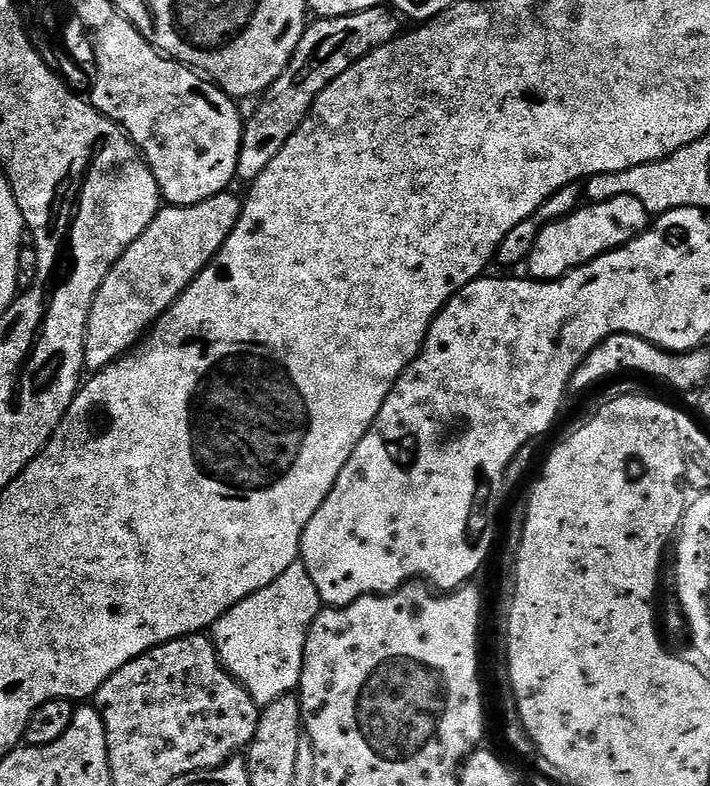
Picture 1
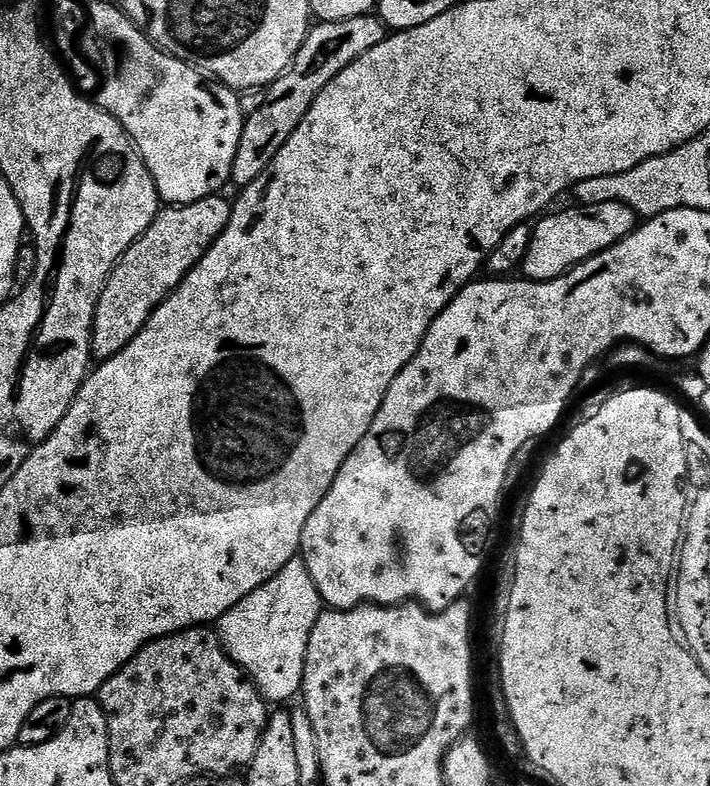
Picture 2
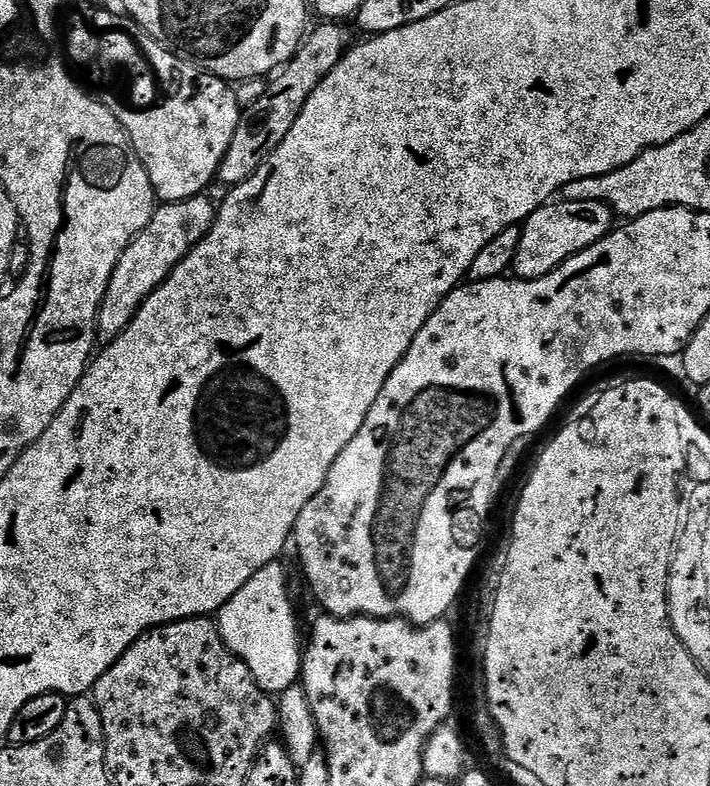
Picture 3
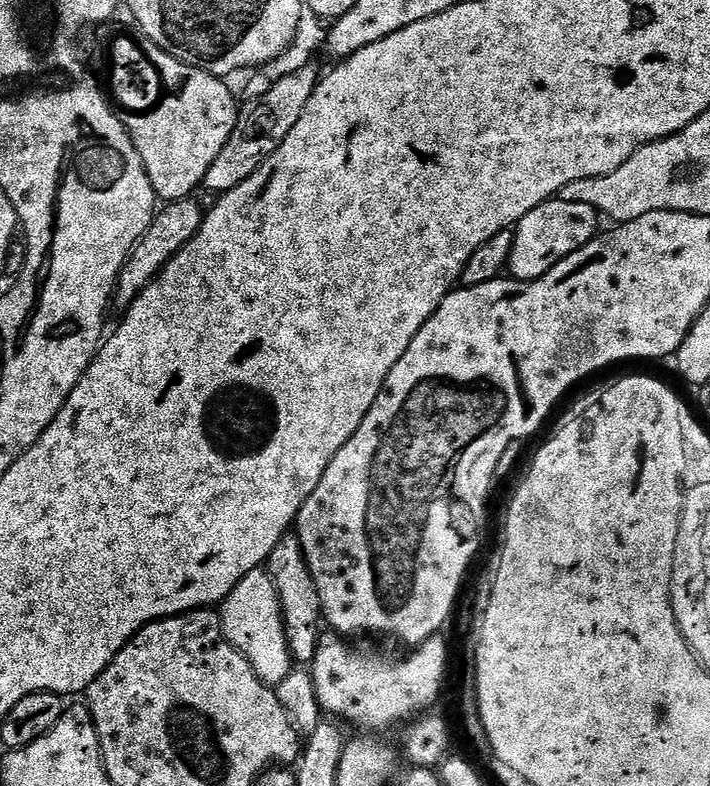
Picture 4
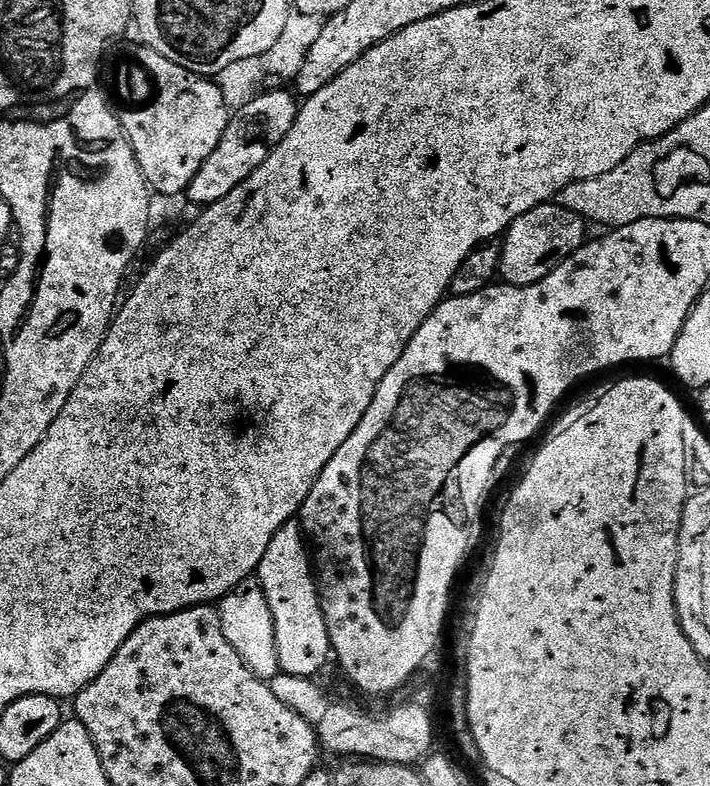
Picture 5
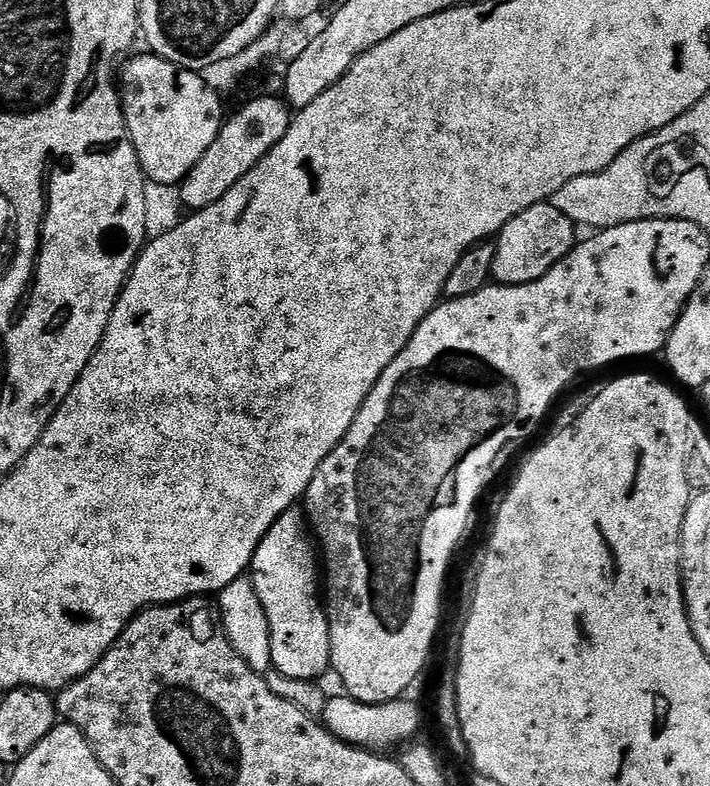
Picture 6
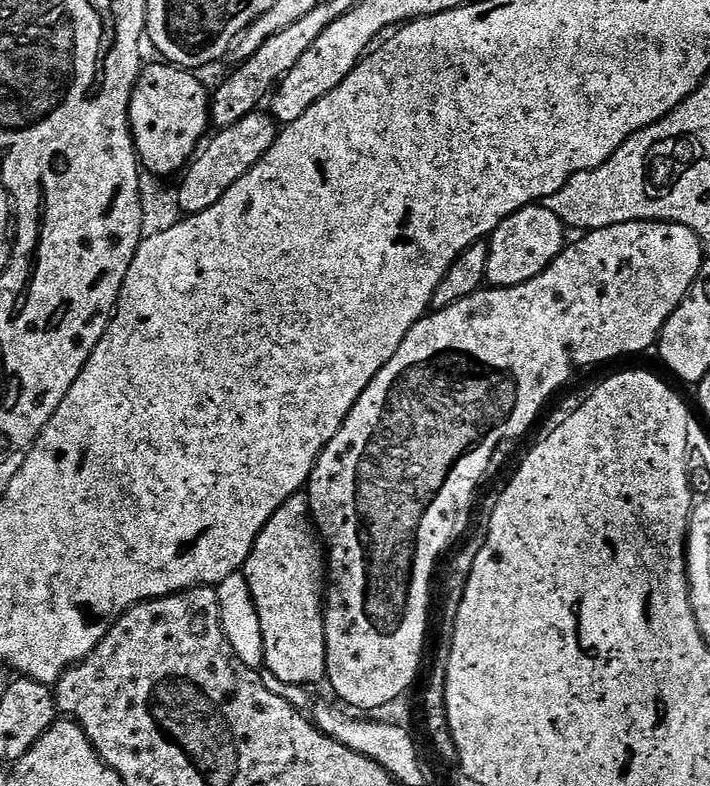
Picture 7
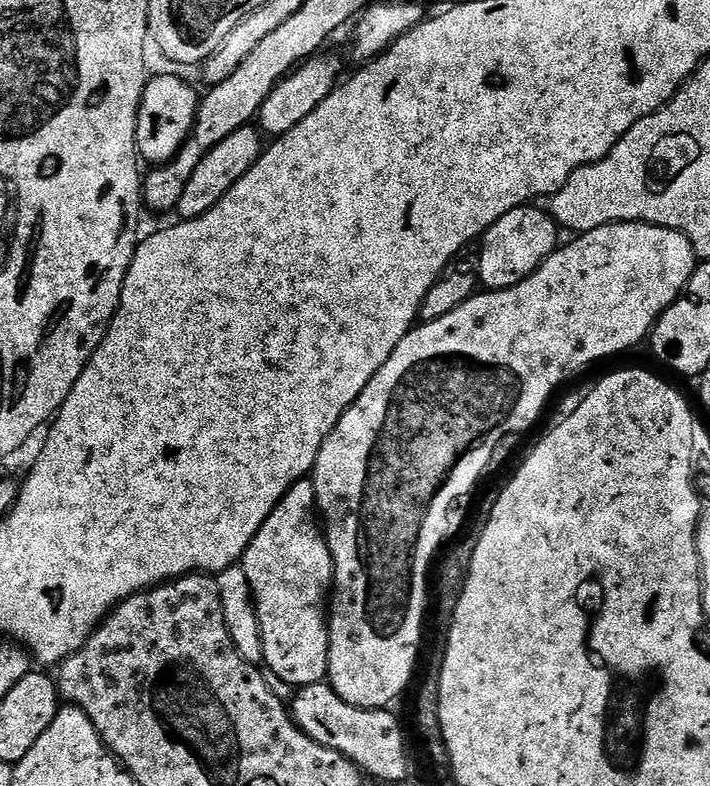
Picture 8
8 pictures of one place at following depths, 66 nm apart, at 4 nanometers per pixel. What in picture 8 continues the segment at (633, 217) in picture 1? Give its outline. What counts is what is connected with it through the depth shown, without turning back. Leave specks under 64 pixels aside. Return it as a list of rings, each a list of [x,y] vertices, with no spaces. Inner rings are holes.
[[[525,206],[510,210],[510,214],[502,214],[494,226],[490,226],[479,241],[480,253],[480,283],[485,289],[512,288],[518,282],[522,282],[550,254],[555,252],[561,243],[561,229],[552,213],[540,206]]]

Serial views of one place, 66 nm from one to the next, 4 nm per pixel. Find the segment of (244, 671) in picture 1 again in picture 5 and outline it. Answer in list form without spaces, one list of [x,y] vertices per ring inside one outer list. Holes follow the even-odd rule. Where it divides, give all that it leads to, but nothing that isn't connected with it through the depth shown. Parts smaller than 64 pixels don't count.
[[[259,579],[243,580],[230,595],[219,601],[218,611],[226,642],[238,650],[242,662],[259,680],[270,682],[280,672],[278,646],[274,638],[274,618],[266,602],[266,594],[260,589]]]

